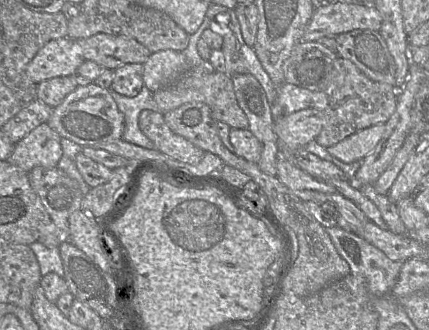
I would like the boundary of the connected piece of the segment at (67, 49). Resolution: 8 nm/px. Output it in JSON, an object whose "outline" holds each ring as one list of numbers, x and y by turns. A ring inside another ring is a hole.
{"outline":[[53,39,29,62,27,75,36,84,55,77,70,77,84,60,75,40]]}

